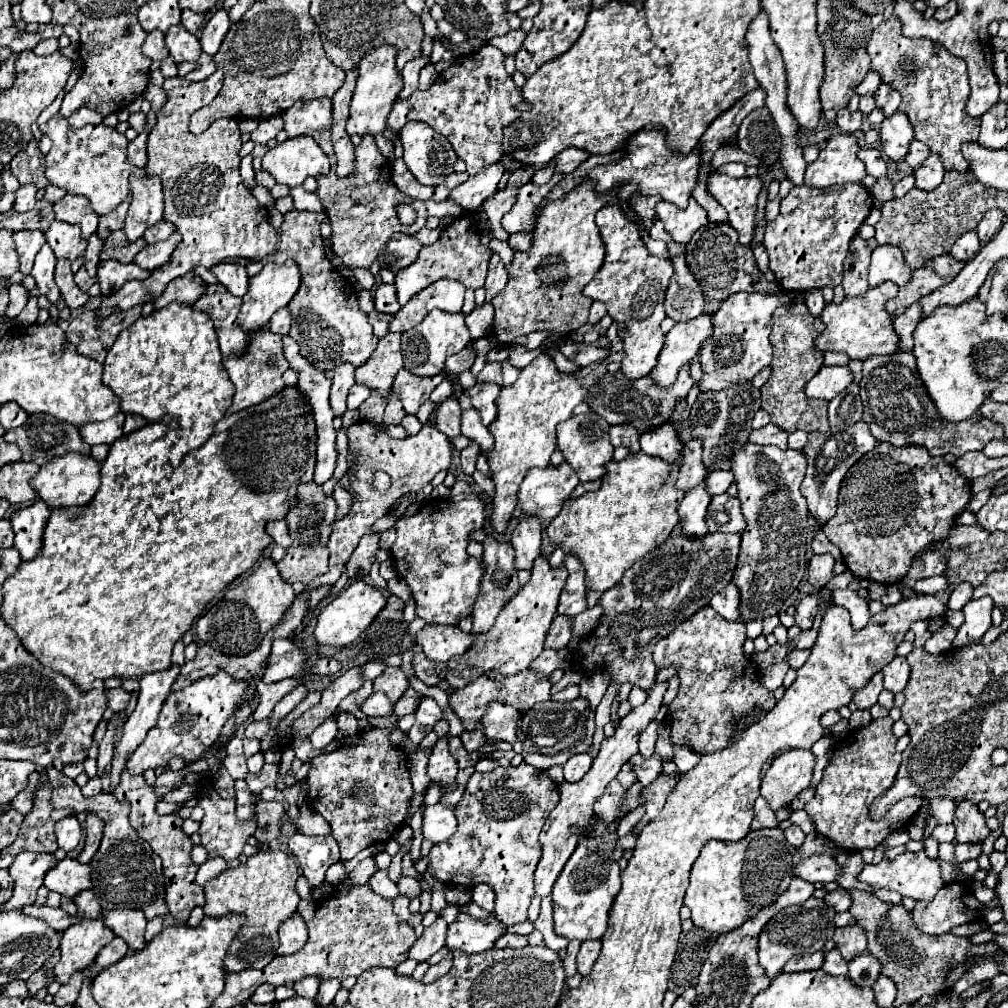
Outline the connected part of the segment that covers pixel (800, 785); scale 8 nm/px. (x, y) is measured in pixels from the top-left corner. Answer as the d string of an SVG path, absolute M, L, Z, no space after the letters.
M790 749L776 757L764 775L760 795L776 811L788 805L802 789L810 785L816 757L808 749Z

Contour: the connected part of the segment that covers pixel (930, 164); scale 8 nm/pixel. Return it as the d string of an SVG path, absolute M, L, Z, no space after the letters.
M930 153L930 157L918 167L912 171L914 179L916 179L916 187L918 189L934 189L940 185L942 177L944 177L944 167L942 167L942 161L936 153Z

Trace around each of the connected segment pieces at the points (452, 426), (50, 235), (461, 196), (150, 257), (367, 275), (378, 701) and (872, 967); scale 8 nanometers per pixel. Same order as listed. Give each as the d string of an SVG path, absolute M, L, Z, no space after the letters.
M450 397L444 403L440 403L438 409L436 409L436 415L438 415L436 427L448 439L456 439L460 435L460 415L462 415L462 409L458 405L458 399L456 397Z
M54 221L44 235L46 235L54 255L70 259L72 261L72 271L76 273L82 267L84 251L86 251L86 241L80 237L78 225Z
M494 163L486 167L482 173L468 177L468 181L454 187L448 195L448 201L460 205L464 211L474 211L484 203L484 199L488 199L498 189L502 175L504 175L504 165Z
M174 231L168 239L164 241L158 241L154 245L146 245L136 257L134 257L134 263L140 265L142 269L156 269L158 265L164 265L166 263L166 255L170 255L176 247L178 247L178 241L180 241L180 233Z
M352 269L352 275L364 289L372 289L374 283L370 283L372 281L372 273L368 269Z
M374 691L368 699L362 701L360 711L364 715L372 715L372 717L382 717L382 715L392 715L392 703L386 699L386 695L382 691Z
M864 953L864 955L858 955L850 961L850 971L848 971L848 977L852 981L856 981L858 985L862 987L872 987L874 981L878 979L878 975L881 974L881 964L870 953Z

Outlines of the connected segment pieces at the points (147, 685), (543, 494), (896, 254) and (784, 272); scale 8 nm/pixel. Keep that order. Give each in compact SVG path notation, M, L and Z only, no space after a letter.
M172 663L170 669L166 671L156 671L156 673L148 673L146 677L140 679L140 693L138 693L138 703L136 703L136 709L134 713L128 717L126 725L124 725L124 733L120 737L120 743L116 745L116 757L112 761L112 789L118 785L118 777L124 769L124 763L126 763L126 755L130 755L146 737L148 729L152 729L156 725L156 719L158 719L158 713L162 709L162 703L166 701L166 697L170 695L170 687L174 685L176 677L180 673L180 665Z
M568 463L546 469L530 469L518 491L518 507L524 515L552 519L562 511L578 483L580 479Z
M878 245L872 251L872 261L868 269L870 287L882 281L894 281L896 285L906 285L910 281L910 267L906 265L902 251L892 245Z
M848 183L842 187L832 186L825 189L794 187L780 207L780 215L766 225L764 247L770 257L770 269L776 275L778 285L784 291L808 291L812 287L836 287L842 281L842 261L848 253L850 239L856 235L858 227L864 223L874 207L874 197L862 183Z

